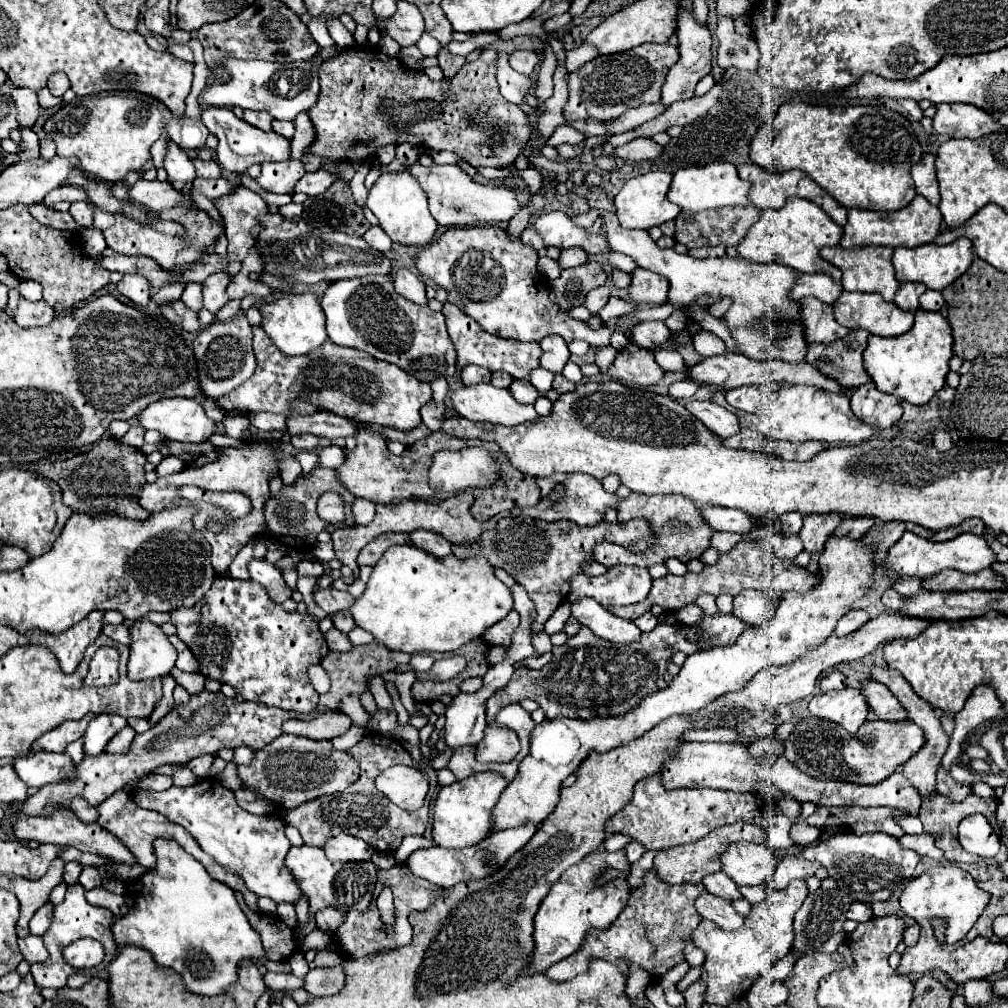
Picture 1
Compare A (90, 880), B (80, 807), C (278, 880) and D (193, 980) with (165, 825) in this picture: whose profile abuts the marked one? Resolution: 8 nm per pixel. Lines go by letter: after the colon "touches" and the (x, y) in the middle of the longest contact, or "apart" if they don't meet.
A: apart
B: touches (98, 815)
C: touches (196, 842)
D: touches (188, 854)

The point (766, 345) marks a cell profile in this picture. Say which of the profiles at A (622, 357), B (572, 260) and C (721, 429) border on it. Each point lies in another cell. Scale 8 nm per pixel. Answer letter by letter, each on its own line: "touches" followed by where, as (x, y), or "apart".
A: apart
B: touches (575, 247)
C: apart

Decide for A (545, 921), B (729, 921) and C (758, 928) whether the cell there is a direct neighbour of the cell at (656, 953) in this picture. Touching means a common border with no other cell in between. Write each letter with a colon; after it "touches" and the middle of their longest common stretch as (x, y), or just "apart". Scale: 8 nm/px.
A: touches (591, 934)
B: touches (696, 907)
C: touches (695, 931)

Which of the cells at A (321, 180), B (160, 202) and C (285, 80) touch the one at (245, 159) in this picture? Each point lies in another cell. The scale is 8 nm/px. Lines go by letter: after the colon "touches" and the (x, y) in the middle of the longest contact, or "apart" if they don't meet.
A: apart
B: apart
C: touches (220, 107)

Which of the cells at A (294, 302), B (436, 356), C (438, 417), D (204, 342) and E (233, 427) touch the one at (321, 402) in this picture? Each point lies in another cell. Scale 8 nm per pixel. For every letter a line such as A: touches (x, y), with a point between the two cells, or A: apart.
A: touches (283, 352)
B: touches (379, 359)
C: touches (421, 408)
D: touches (254, 369)
E: touches (236, 413)

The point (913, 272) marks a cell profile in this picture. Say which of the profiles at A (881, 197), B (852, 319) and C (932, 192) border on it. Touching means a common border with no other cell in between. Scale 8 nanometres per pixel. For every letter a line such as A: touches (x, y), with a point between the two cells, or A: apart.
A: apart
B: apart
C: apart

